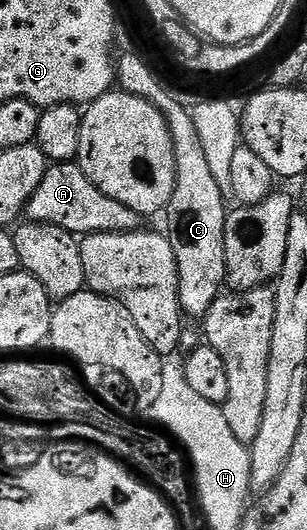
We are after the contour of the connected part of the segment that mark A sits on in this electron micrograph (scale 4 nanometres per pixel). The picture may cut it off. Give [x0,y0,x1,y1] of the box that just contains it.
[25,161,144,236]

